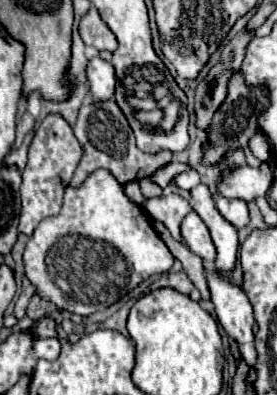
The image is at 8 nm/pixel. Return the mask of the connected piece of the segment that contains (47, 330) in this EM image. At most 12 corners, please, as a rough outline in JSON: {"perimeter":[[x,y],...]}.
{"perimeter":[[45,318],[37,324],[33,340],[57,336],[55,322]]}

